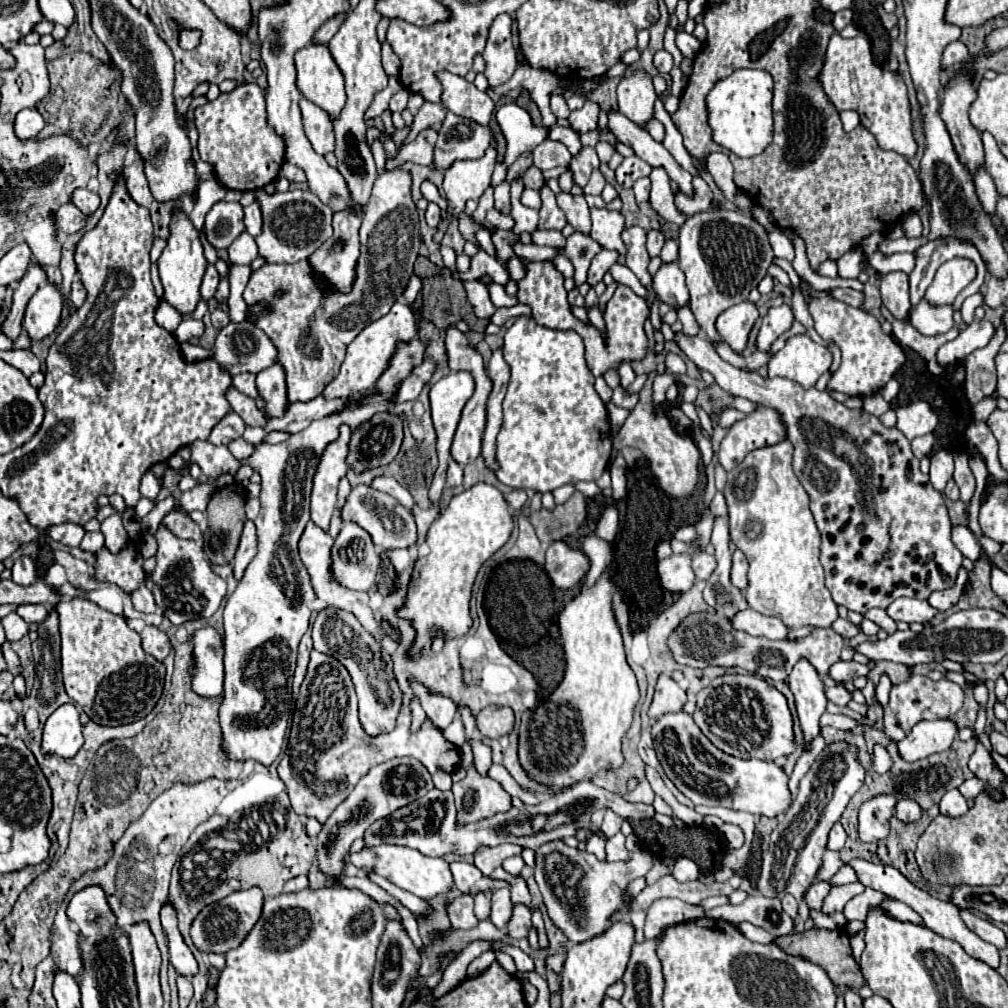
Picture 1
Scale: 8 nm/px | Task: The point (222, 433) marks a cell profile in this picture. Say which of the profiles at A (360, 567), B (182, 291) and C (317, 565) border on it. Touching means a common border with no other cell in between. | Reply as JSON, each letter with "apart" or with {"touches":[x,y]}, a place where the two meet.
{"A":"apart","B":"apart","C":"apart"}

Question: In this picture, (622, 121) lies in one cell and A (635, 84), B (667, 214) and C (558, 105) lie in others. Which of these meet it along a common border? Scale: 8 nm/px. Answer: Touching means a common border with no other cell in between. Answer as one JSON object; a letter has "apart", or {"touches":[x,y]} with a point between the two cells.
{"A":{"touches":[629,119]},"B":{"touches":[665,170]},"C":"apart"}

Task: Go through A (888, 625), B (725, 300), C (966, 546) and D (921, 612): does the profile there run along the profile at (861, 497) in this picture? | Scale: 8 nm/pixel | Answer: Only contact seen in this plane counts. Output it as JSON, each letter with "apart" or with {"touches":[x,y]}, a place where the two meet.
{"A":{"touches":[874,607]},"B":{"touches":[707,337]},"C":{"touches":[955,544]},"D":{"touches":[907,596]}}

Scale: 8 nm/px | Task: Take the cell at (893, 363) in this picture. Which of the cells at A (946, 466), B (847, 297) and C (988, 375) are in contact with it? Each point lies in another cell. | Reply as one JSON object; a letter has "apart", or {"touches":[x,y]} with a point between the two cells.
{"A":"apart","B":{"touches":[842,302]},"C":"apart"}

